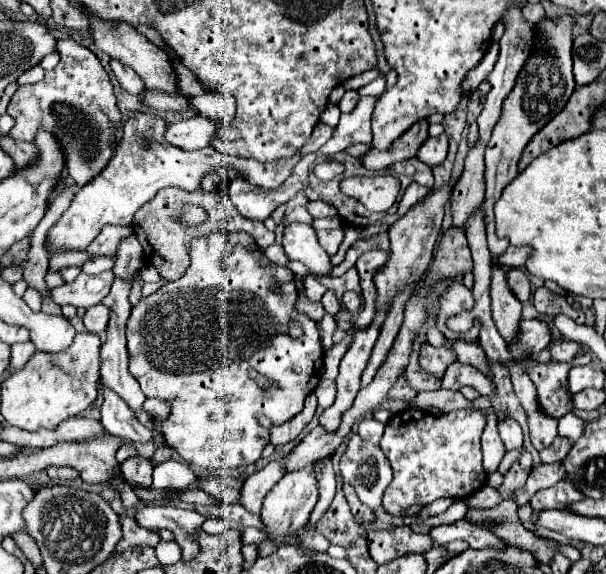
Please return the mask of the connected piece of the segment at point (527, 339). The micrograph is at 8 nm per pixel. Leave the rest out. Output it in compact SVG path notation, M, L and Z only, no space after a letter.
M530 319L520 323L520 349L526 355L536 355L552 341L550 325L540 319Z

